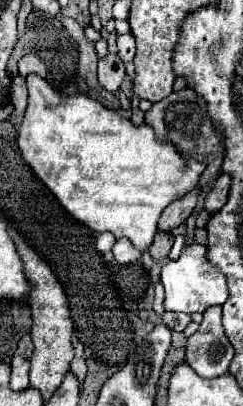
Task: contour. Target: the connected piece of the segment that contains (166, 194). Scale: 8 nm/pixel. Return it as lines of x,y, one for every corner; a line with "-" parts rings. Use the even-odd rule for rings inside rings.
37,73
27,75
27,89
29,105
17,131
17,145
23,161
77,221
85,223
97,233
111,231
115,239
127,237
141,253
149,251
163,209
199,183
199,175
203,173
205,165
197,161
183,161
171,143
161,143
155,137
155,131
149,125
135,127
129,119
123,119
111,109
105,109
87,95
61,97

